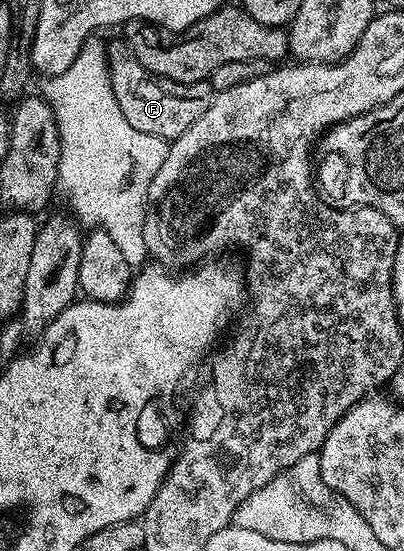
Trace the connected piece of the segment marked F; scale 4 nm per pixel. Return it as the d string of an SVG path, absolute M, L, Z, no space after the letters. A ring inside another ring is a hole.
M124 41L108 44L107 60L115 101L119 101L123 117L127 117L127 122L139 129L139 133L151 133L160 139L172 141L187 133L187 129L191 129L191 125L195 125L195 121L199 121L199 117L203 117L211 105L215 92L208 81L176 83L170 79L159 79L149 74L143 65L139 65L133 50Z

